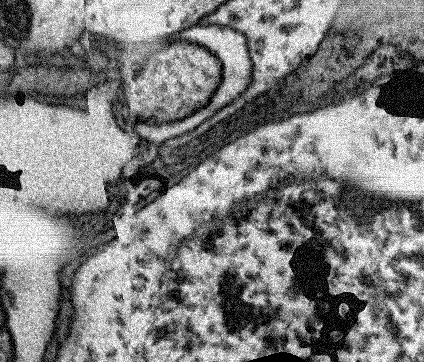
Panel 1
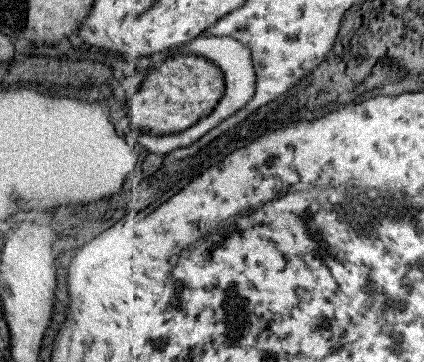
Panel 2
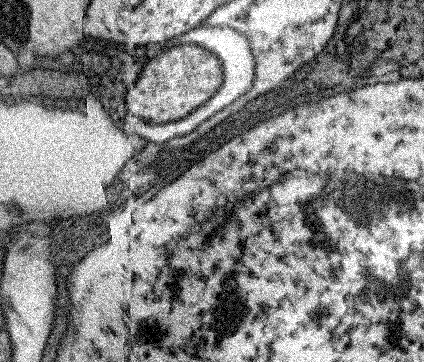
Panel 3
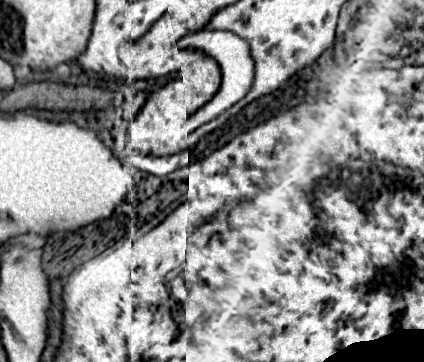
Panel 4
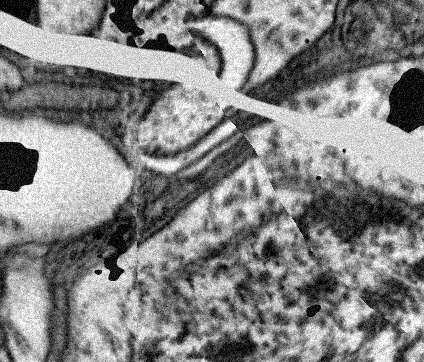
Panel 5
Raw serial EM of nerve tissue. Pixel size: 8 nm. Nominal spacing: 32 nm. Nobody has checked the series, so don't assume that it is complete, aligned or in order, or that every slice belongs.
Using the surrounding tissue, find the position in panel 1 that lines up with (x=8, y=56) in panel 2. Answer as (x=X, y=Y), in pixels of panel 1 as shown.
(x=10, y=67)

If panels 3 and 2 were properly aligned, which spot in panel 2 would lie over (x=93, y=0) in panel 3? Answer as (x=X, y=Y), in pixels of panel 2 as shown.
(x=95, y=11)

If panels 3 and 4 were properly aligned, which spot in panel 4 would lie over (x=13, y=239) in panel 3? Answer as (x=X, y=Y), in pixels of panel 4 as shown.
(x=9, y=250)

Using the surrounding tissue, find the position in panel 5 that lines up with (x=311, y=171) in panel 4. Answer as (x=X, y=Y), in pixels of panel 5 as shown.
(x=302, y=201)

